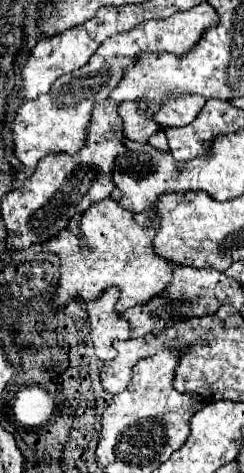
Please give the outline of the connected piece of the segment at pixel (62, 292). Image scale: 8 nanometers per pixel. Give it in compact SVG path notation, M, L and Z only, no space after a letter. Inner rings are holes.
M103 199L91 205L79 219L81 235L75 235L69 227L43 243L45 253L55 253L61 261L61 277L55 295L51 297L51 309L59 309L69 305L71 301L89 303L103 295L105 289L117 287L119 299L115 303L115 311L123 313L137 303L145 303L155 297L165 285L171 281L171 269L175 263L169 263L153 253L153 227L141 227L135 223L133 213L123 211L115 201Z

